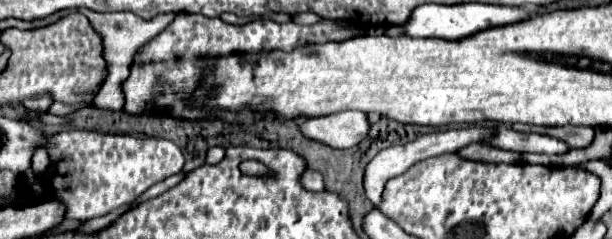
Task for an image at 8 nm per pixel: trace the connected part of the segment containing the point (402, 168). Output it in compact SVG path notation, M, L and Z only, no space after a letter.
M467 128L467 130L447 130L447 132L431 132L431 134L423 134L419 136L417 140L413 142L407 142L407 144L401 144L401 146L389 146L389 148L383 148L377 152L377 156L365 166L365 176L363 176L363 186L365 186L365 194L367 198L377 206L379 200L381 200L381 192L383 192L383 186L389 178L395 178L403 172L407 172L413 164L421 162L421 160L427 160L427 158L433 158L433 156L439 156L439 154L445 154L445 152L457 152L459 148L471 144L471 142L483 142L491 136L491 128Z

